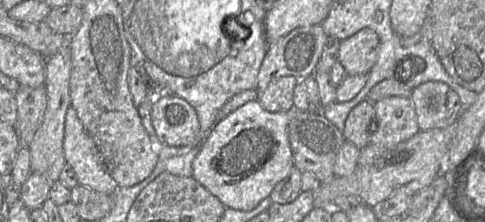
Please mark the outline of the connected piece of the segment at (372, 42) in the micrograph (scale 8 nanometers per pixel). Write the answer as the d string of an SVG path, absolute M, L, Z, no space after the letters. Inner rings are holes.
M369 28L340 41L338 62L348 76L368 74L377 61L379 37Z

